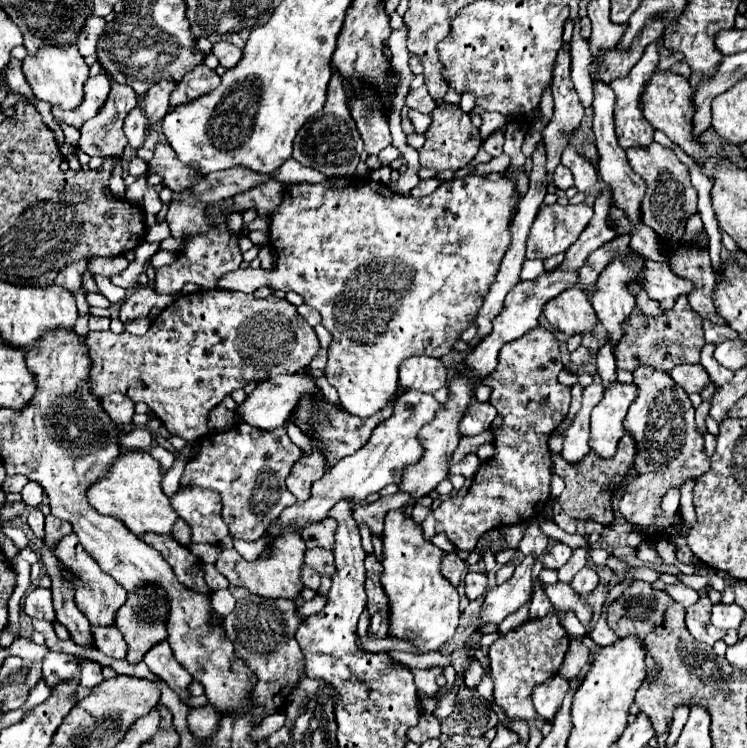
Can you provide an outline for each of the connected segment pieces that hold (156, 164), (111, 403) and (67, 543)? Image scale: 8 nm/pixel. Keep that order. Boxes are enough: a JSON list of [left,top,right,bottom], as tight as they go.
[[148,142,202,192],[102,392,134,424],[56,534,126,624]]

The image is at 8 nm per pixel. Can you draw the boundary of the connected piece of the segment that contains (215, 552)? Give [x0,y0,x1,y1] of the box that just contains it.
[190,544,222,564]

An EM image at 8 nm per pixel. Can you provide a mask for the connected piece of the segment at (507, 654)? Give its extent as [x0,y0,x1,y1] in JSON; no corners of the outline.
[490,610,568,722]

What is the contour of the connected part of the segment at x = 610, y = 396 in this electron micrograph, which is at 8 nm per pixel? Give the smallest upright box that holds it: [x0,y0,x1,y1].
[588,384,636,458]

